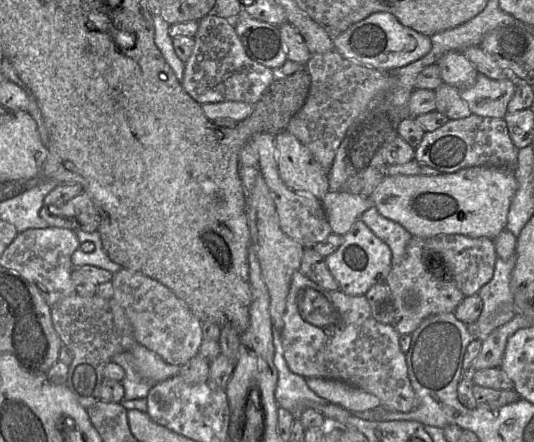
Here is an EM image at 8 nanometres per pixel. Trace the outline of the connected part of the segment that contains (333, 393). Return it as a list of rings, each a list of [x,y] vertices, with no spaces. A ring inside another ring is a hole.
[[[311,377],[306,383],[319,397],[349,412],[369,411],[381,405],[375,395],[342,381]]]

